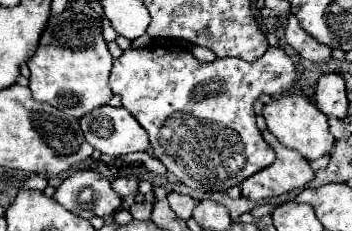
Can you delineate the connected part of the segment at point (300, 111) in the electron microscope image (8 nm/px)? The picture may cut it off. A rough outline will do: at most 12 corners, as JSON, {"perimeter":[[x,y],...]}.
{"perimeter":[[301,95],[263,107],[267,129],[305,159],[331,151],[327,117]]}

